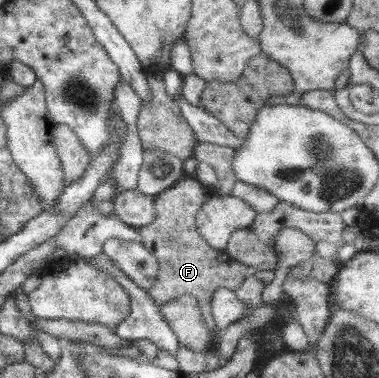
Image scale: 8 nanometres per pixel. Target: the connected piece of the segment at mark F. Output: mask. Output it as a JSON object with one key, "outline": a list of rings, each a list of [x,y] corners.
{"outline":[[[194,176],[183,177],[173,186],[170,186],[155,196],[155,212],[157,216],[152,223],[144,225],[138,230],[141,233],[142,245],[152,253],[159,263],[159,272],[156,281],[154,285],[150,289],[146,289],[146,291],[152,296],[152,299],[160,305],[180,295],[193,295],[198,300],[204,323],[215,333],[218,327],[211,312],[211,299],[214,291],[221,287],[235,290],[244,283],[246,276],[252,270],[249,266],[232,259],[225,252],[212,248],[198,233],[195,217],[200,206],[210,197],[210,193],[211,190],[208,190],[196,180]]]}

